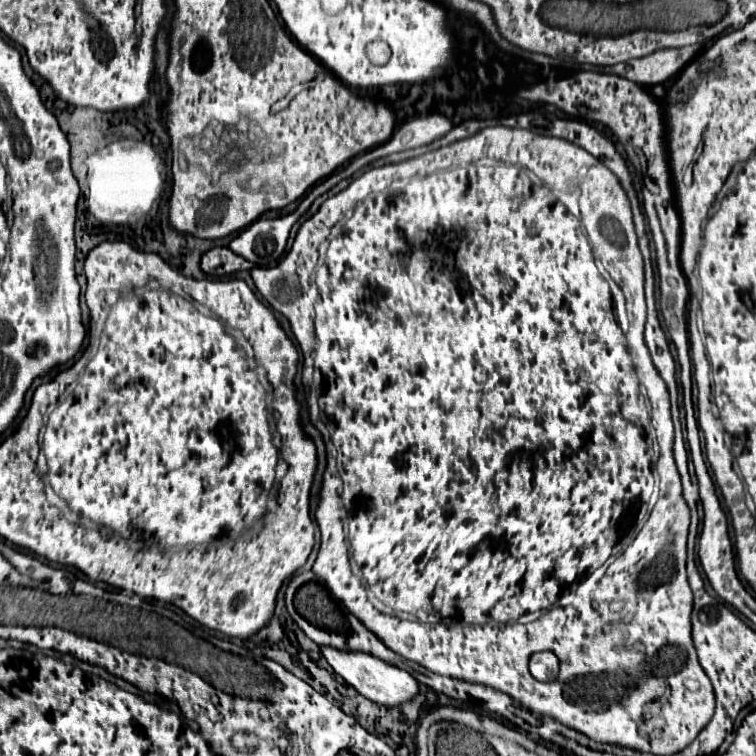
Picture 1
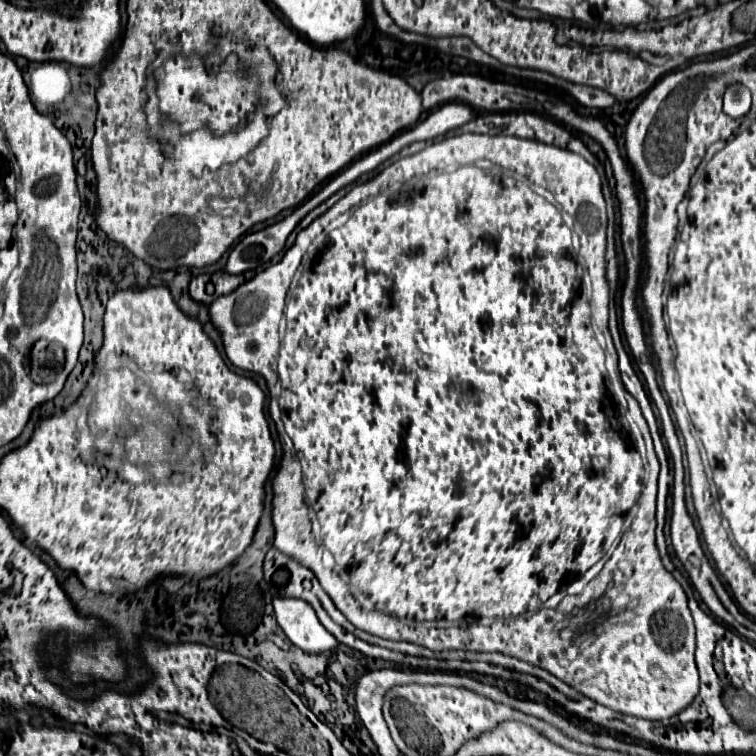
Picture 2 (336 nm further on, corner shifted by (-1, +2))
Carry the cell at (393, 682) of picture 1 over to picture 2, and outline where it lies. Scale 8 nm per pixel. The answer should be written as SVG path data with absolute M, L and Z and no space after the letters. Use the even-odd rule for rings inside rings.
M273 598L275 618L287 638L309 654L333 652L339 642L327 632L327 628L315 616L315 610L301 600Z

